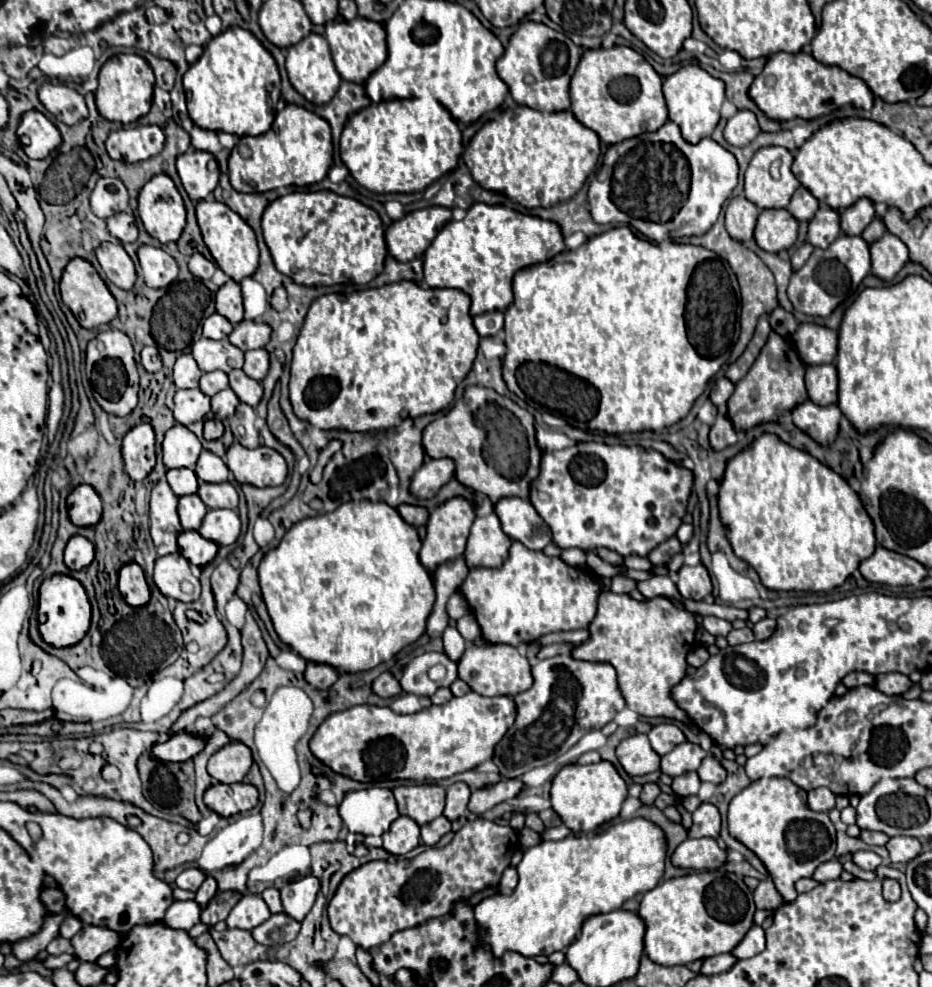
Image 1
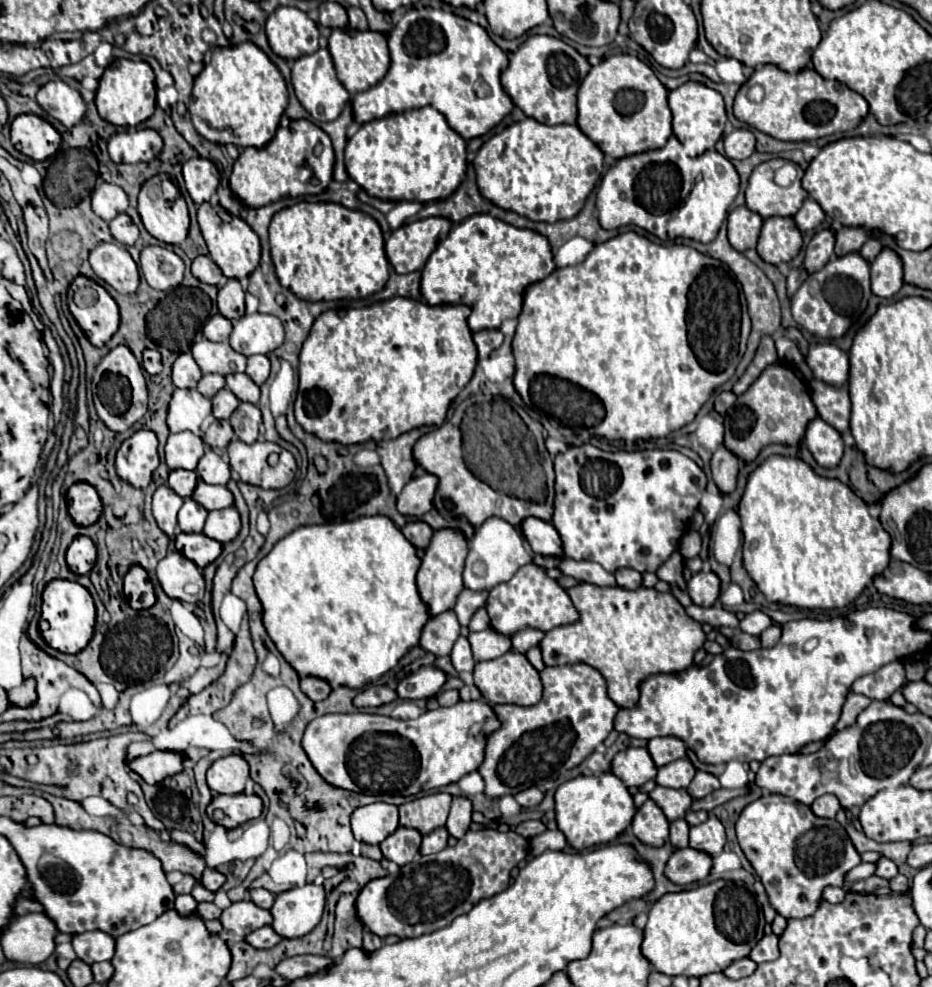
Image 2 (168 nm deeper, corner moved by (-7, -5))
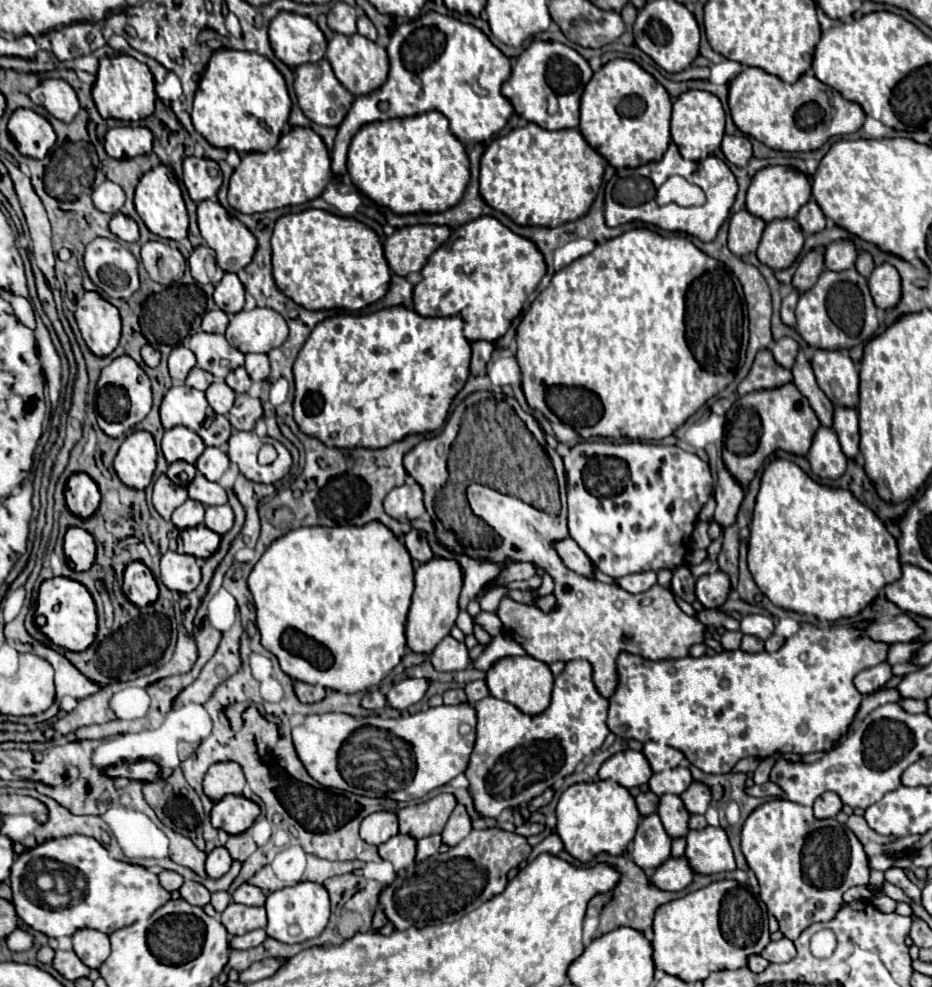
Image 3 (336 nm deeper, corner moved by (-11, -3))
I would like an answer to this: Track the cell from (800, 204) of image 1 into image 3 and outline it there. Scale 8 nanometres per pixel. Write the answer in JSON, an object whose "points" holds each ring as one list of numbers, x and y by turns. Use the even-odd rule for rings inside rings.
{"points":[[809,199,797,213,797,223,805,235,813,235,825,229,825,215,815,199]]}

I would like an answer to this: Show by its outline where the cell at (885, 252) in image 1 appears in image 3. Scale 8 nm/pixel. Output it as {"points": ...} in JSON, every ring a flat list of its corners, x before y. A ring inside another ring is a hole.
{"points":[[883,263,873,269,869,277,869,291,877,309,891,309,901,301,901,277,897,269]]}

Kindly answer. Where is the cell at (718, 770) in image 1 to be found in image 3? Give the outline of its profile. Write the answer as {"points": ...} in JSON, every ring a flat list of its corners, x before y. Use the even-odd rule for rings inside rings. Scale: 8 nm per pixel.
{"points":[[693,783,687,791,681,793,681,801,691,815,703,815,711,803,711,791,703,783]]}

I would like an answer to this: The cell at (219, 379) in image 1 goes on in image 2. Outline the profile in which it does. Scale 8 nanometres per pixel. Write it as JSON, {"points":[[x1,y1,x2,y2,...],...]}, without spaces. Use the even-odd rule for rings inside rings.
{"points":[[203,375,199,385,197,385,197,391,201,395,205,395,207,399,213,399,217,395,217,391,223,389,223,387,225,387,225,377,221,377,221,375]]}

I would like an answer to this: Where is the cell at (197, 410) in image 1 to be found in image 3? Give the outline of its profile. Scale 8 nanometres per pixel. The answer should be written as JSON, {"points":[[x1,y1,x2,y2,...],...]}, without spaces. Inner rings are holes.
{"points":[[173,385,161,403,161,425,163,429,171,429,175,425,189,427,197,431,201,423,207,417,207,399,203,391,185,387,185,385]]}

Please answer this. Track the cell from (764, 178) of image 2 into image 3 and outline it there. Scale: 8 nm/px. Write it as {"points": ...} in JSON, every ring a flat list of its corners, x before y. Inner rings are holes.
{"points":[[765,167,755,173,751,187,747,189,747,211,765,223,773,219,793,219,797,211,809,201,811,183,809,179,791,167]]}

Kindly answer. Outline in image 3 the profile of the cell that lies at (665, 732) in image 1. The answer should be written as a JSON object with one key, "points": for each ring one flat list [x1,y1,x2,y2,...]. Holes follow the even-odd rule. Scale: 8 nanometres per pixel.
{"points":[[647,741,643,745,643,751,645,759,649,761,653,773,661,773,665,769,673,769,673,767,679,767,683,765,685,757,681,751,673,749,673,747,667,747,667,745,659,745,659,743,653,743,653,741]]}

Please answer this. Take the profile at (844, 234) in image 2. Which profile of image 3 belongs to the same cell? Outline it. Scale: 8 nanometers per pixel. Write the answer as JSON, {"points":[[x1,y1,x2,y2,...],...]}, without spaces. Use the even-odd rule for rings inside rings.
{"points":[[833,241,825,247,825,269,827,271,845,271,855,265,857,249,851,241]]}

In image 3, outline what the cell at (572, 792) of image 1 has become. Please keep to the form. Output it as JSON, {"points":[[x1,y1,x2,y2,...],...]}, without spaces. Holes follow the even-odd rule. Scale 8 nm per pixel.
{"points":[[615,781,577,783,565,789,557,803,557,835,561,837,565,851,581,863,593,861,599,853,623,855,633,841,639,825,639,811,635,799,625,787]]}

